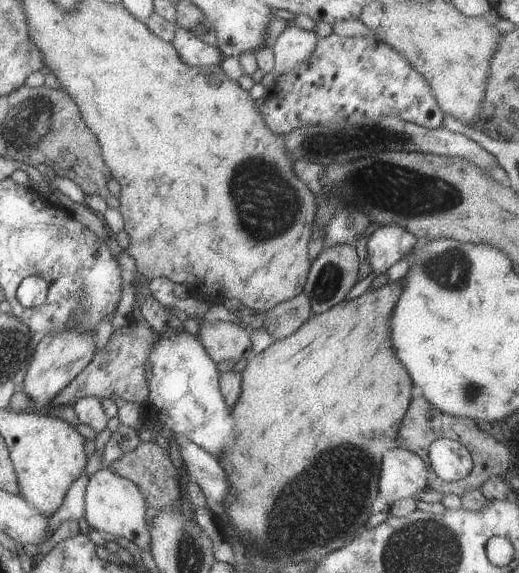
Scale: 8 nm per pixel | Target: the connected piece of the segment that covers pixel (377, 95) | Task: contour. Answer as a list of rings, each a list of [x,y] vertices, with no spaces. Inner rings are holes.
[[[331,33],[318,37],[313,55],[299,63],[295,69],[287,71],[277,79],[276,85],[268,89],[260,107],[265,125],[275,135],[285,135],[301,127],[335,127],[335,125],[367,125],[372,119],[381,117],[386,112],[396,113],[403,119],[427,129],[437,129],[443,123],[444,113],[429,87],[427,79],[391,45],[378,41],[372,35],[343,36]]]

